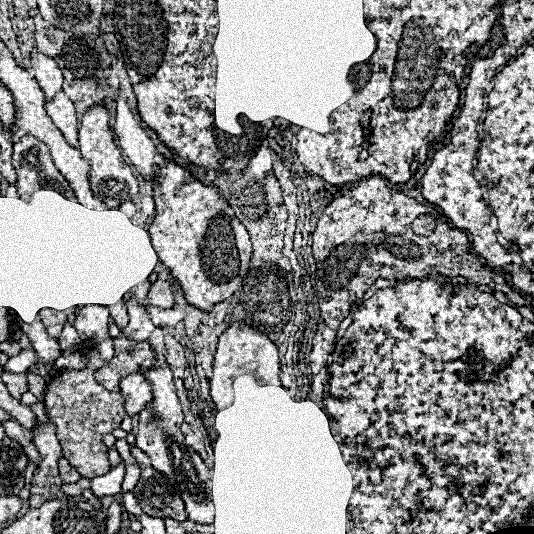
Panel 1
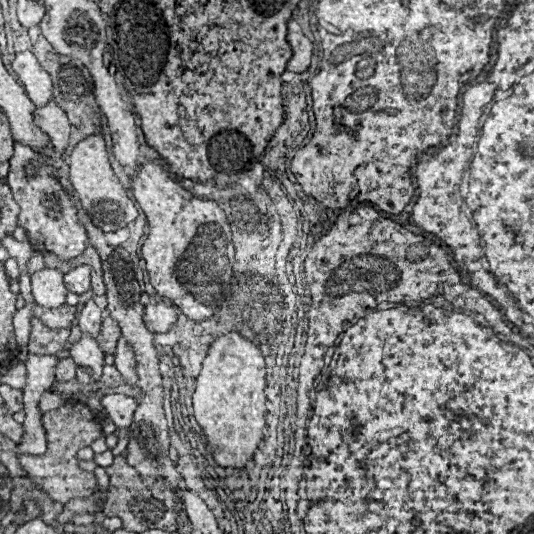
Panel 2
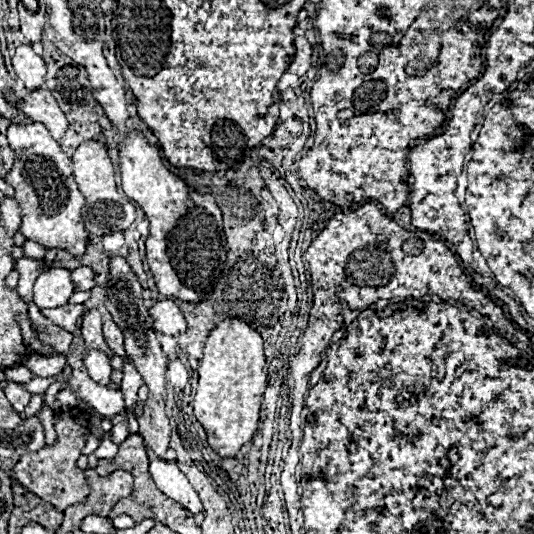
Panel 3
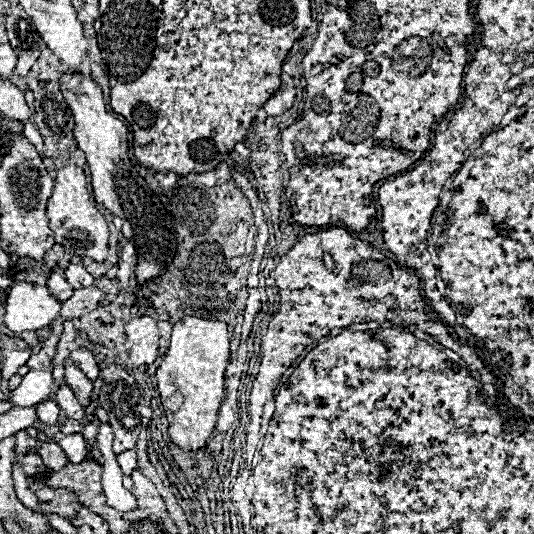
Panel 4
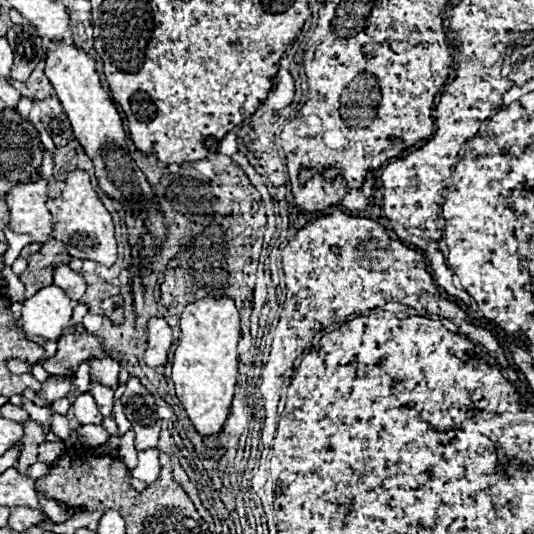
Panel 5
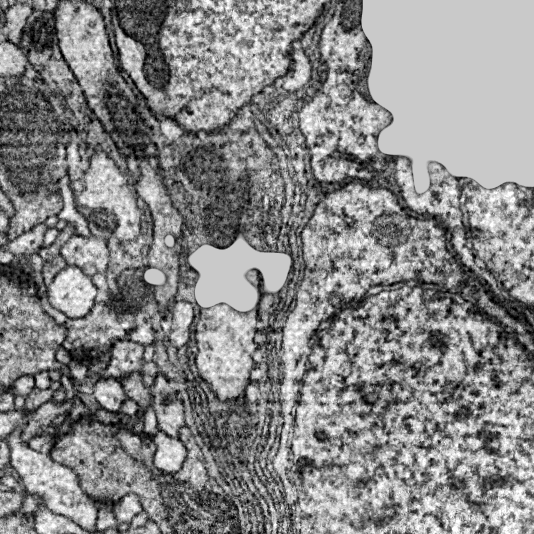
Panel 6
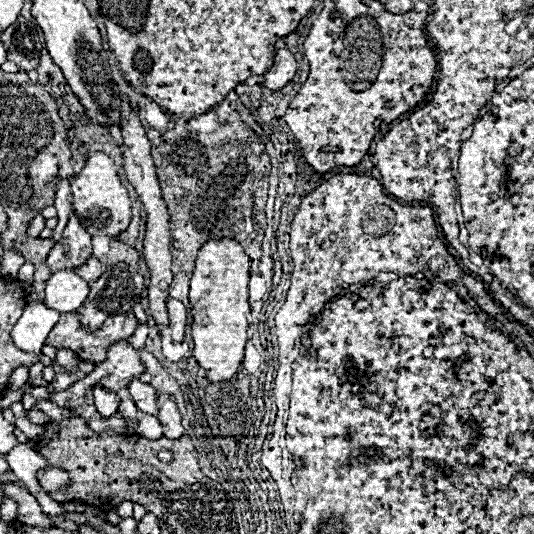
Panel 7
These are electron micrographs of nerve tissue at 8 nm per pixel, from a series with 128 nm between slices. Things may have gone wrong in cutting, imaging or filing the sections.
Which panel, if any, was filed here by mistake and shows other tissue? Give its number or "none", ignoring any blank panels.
none

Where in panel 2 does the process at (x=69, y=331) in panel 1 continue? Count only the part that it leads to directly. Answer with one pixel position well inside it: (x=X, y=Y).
(x=67, y=370)

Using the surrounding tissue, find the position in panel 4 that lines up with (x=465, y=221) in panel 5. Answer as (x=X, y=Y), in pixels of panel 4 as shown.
(x=458, y=239)

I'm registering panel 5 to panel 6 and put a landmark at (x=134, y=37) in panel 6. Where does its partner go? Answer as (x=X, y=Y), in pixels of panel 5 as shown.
(x=116, y=58)

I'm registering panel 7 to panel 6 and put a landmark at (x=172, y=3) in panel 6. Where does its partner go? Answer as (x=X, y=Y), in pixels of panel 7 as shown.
(x=158, y=0)

